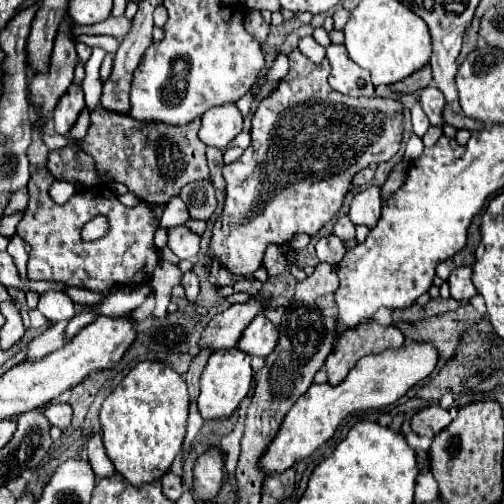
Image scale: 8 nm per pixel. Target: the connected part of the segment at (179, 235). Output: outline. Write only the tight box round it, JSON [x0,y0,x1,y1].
[169,227,201,259]

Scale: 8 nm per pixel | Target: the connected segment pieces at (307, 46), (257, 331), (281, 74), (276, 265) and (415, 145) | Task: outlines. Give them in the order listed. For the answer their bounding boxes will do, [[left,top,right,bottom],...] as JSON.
[[298,35,325,61],[237,313,277,357],[265,54,288,83],[263,245,285,269],[405,135,423,161]]

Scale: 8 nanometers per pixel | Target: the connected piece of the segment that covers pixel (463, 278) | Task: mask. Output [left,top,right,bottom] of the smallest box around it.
[449,267,477,301]

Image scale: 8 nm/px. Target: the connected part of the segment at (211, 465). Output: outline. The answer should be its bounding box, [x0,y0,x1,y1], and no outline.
[195,449,223,501]

